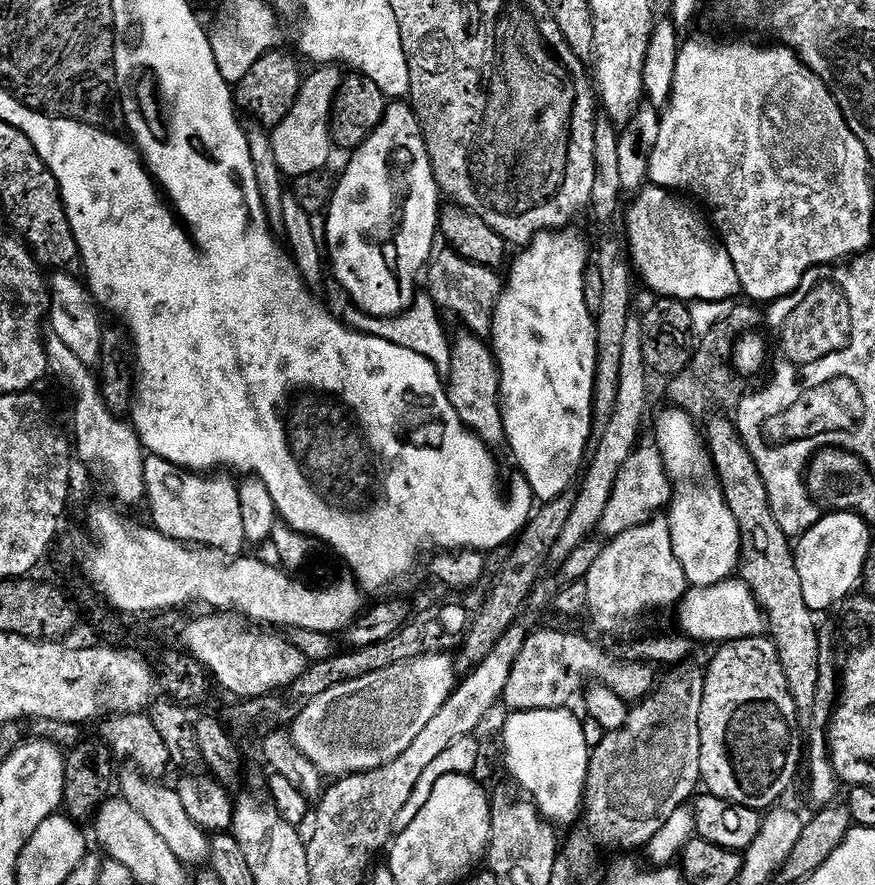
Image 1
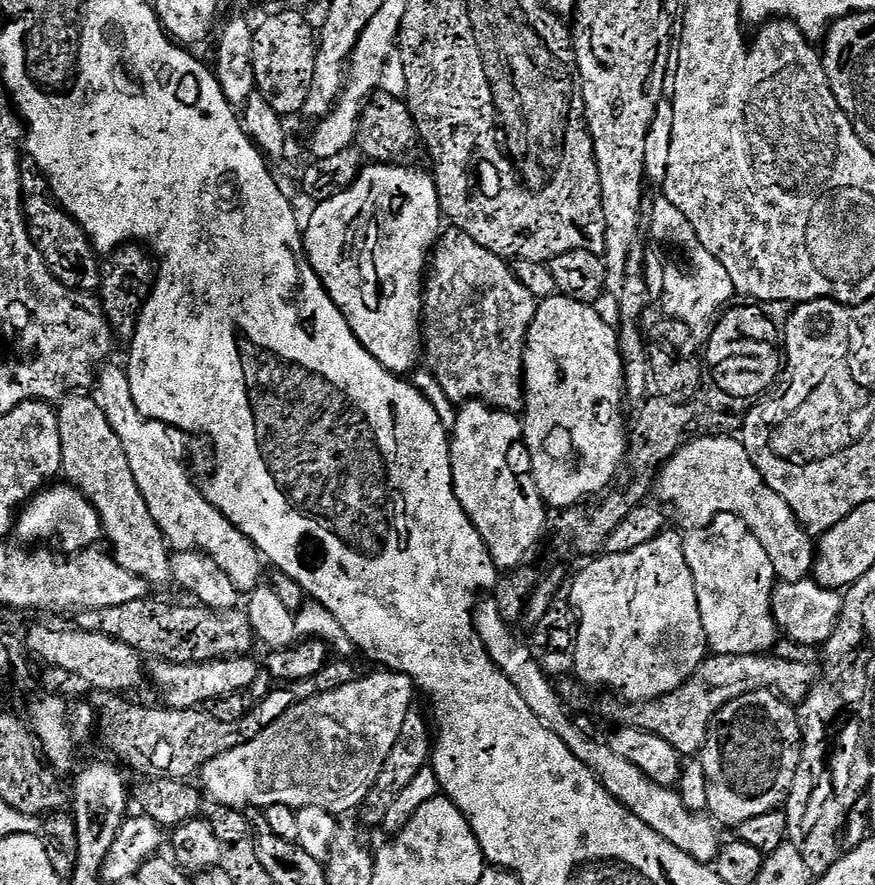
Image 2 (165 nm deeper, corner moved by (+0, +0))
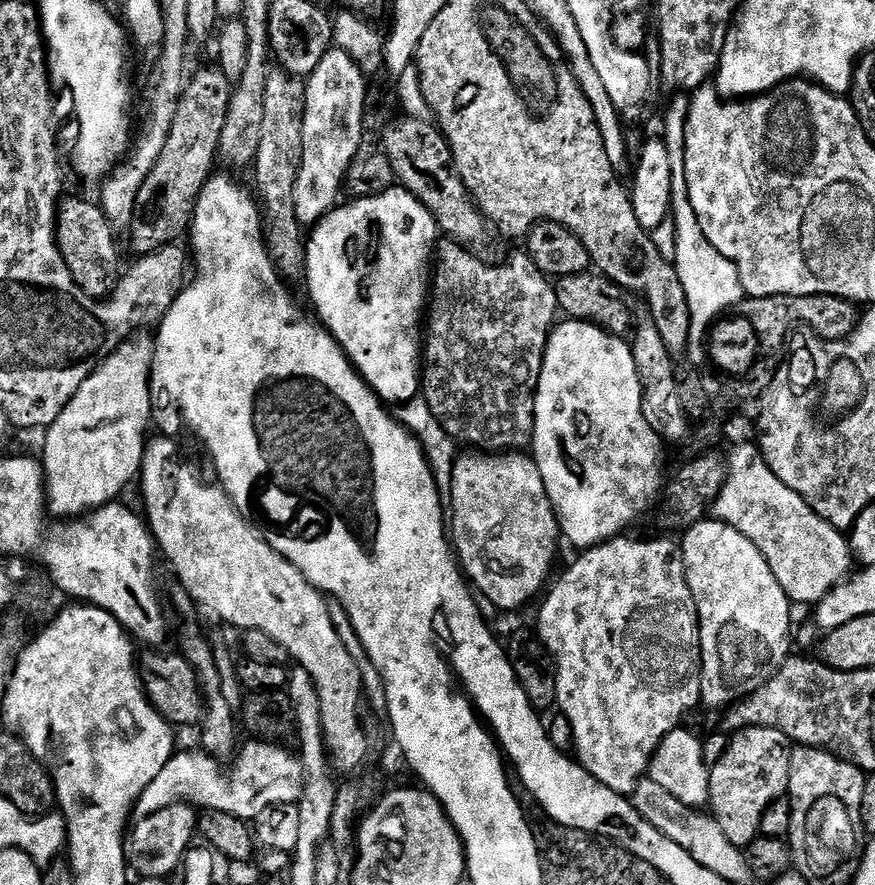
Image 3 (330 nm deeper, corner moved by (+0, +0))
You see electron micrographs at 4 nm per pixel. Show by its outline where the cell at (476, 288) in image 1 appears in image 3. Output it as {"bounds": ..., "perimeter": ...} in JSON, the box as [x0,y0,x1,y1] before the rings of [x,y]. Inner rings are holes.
{"bounds":[422,239,558,454],"perimeter":[[[445,239],[443,243],[437,247],[434,253],[434,272],[436,268],[436,277],[433,275],[430,280],[430,307],[426,312],[426,343],[422,348],[422,399],[424,403],[430,406],[430,410],[434,414],[434,418],[438,418],[440,425],[446,430],[446,434],[451,436],[456,441],[457,445],[467,447],[472,450],[479,450],[484,454],[516,454],[521,450],[527,449],[532,442],[532,431],[536,429],[536,387],[540,381],[540,375],[542,374],[542,366],[544,365],[544,351],[548,346],[549,337],[552,334],[554,325],[558,320],[558,305],[556,302],[556,289],[553,281],[549,277],[540,272],[538,266],[534,264],[531,258],[527,254],[521,254],[521,256],[512,256],[505,264],[500,264],[495,268],[492,264],[487,264],[484,260],[479,260],[475,251],[469,250],[462,244],[457,244],[456,241]]]}

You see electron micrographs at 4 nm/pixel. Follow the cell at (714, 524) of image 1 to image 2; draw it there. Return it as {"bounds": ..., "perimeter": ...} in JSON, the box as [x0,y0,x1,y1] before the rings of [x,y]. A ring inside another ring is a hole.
{"bounds":[682,512,778,656],"perimeter":[[[725,512],[713,517],[708,524],[692,530],[682,540],[686,566],[696,583],[698,610],[704,627],[707,647],[718,656],[758,656],[773,651],[778,639],[778,627],[772,617],[772,591],[776,571],[770,558],[762,550],[762,542],[734,514]]]}

